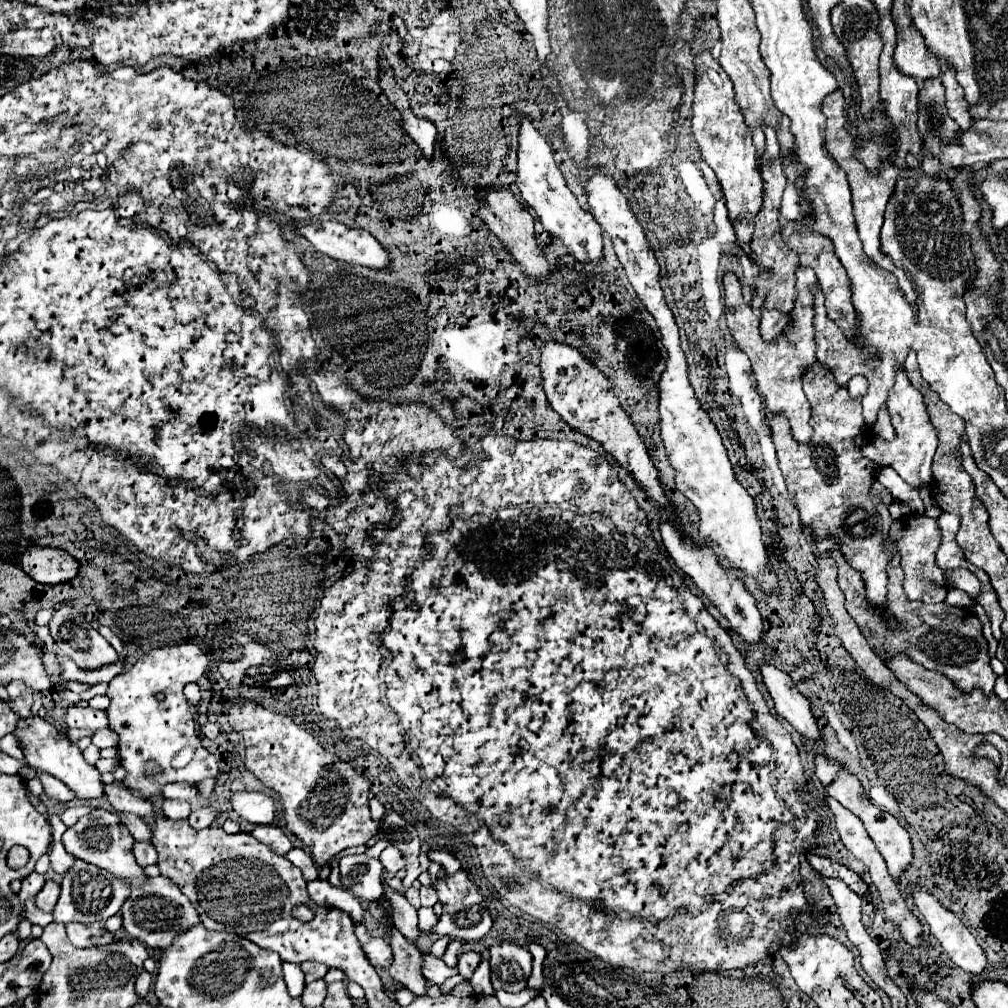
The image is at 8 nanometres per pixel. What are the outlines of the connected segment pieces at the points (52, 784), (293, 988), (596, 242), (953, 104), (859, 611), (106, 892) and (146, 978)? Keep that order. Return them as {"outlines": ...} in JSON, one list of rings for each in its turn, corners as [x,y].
{"outlines":[[[[37,773],[37,779],[41,781],[43,785],[43,791],[49,799],[55,799],[55,801],[71,801],[75,799],[73,791],[69,791],[69,787],[65,787],[65,783],[61,783],[59,779],[51,777],[51,775],[45,775],[45,773]]],[[[283,963],[283,977],[285,977],[285,983],[287,983],[289,995],[291,995],[291,997],[301,997],[303,987],[305,987],[301,967],[299,967],[299,965],[289,965],[289,963]]],[[[523,119],[521,121],[521,135],[519,135],[519,167],[517,167],[517,187],[521,191],[523,201],[535,209],[541,225],[545,231],[553,233],[563,241],[569,255],[581,265],[601,265],[603,259],[603,235],[597,227],[597,221],[589,211],[581,209],[575,195],[567,189],[561,171],[553,161],[553,151],[547,145],[545,137],[533,129],[533,125]]],[[[947,69],[943,73],[943,87],[945,87],[945,105],[947,105],[947,111],[949,111],[949,117],[957,121],[957,125],[961,129],[969,127],[969,123],[973,121],[969,111],[967,111],[967,103],[965,103],[965,97],[963,97],[963,91],[961,91],[961,85],[957,83],[955,79],[955,71],[953,69]]],[[[890,538],[888,543],[895,555],[893,561],[889,561],[889,585],[887,585],[889,605],[887,607],[889,607],[889,615],[897,617],[899,625],[887,625],[869,607],[861,573],[853,569],[837,549],[829,551],[829,557],[833,557],[839,567],[839,587],[845,593],[845,609],[857,621],[863,637],[873,647],[875,655],[883,661],[887,661],[889,657],[895,657],[895,655],[907,655],[911,661],[923,665],[925,669],[937,671],[937,673],[945,675],[947,679],[951,679],[953,685],[963,693],[981,689],[985,695],[991,695],[997,675],[989,667],[987,641],[983,637],[979,619],[975,615],[971,615],[969,609],[951,607],[947,603],[925,605],[921,601],[907,599],[903,589],[904,573],[899,567],[899,559],[901,559],[899,550]]],[[[75,859],[73,867],[63,873],[61,879],[61,895],[53,909],[53,919],[57,923],[95,923],[95,921],[107,921],[111,915],[119,913],[121,903],[127,899],[129,889],[125,883],[113,879],[107,871],[101,871],[99,867],[93,867],[91,863],[85,863],[81,859]]],[[[143,971],[143,973],[137,977],[135,991],[137,991],[141,997],[145,997],[145,995],[149,993],[149,989],[151,989],[151,983],[153,983],[153,975],[147,973],[147,971]]]]}

